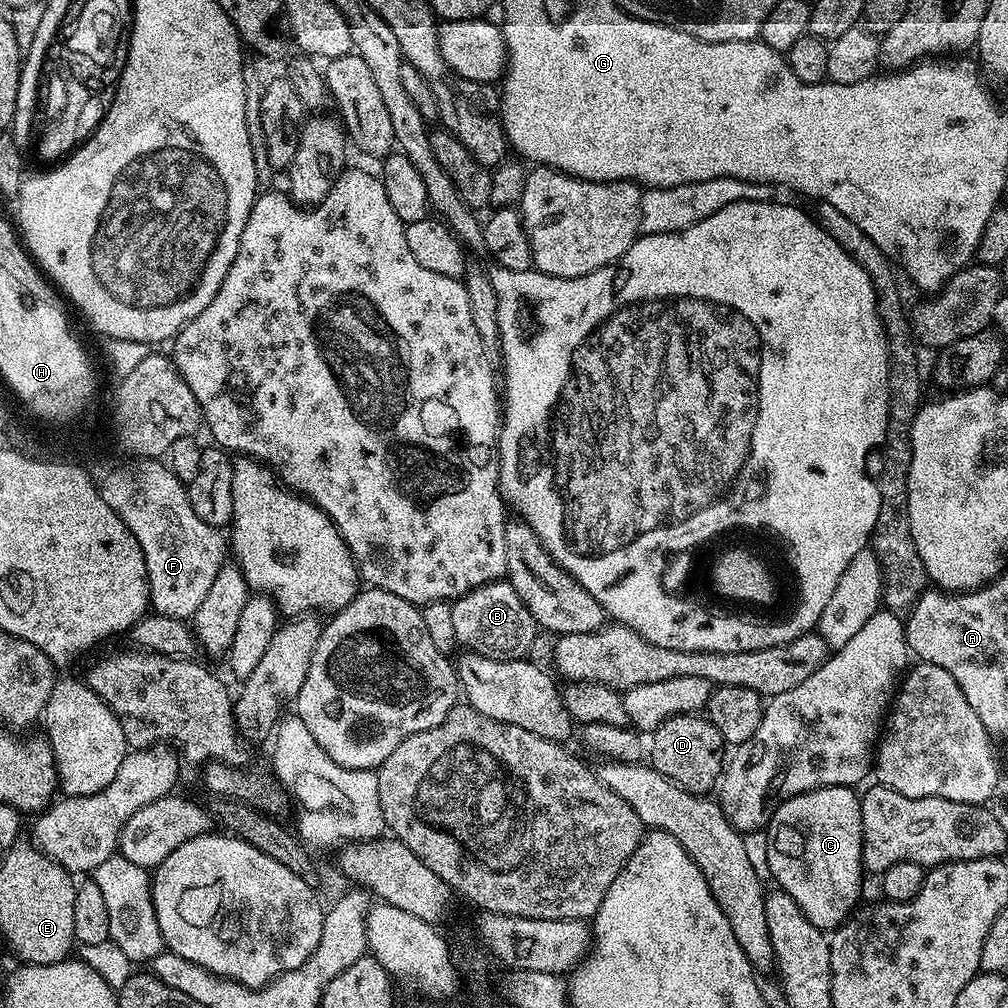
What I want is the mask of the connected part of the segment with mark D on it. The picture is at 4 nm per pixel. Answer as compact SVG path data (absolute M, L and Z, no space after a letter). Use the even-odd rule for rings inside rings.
M703 715L675 716L650 733L651 767L690 794L708 796L711 788L713 791L719 785L725 763L726 745L722 734L718 734L712 721Z

